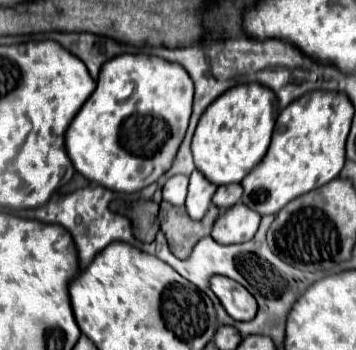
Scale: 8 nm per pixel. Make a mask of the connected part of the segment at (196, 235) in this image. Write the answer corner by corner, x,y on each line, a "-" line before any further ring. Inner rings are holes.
166,201
160,203
160,227
168,239
168,245
172,249
172,253
178,259
186,259
190,257
194,245
208,237
214,221
220,217
220,209
216,205
210,207
210,213
206,213
206,217
202,221
194,221
188,217
184,207
174,207

